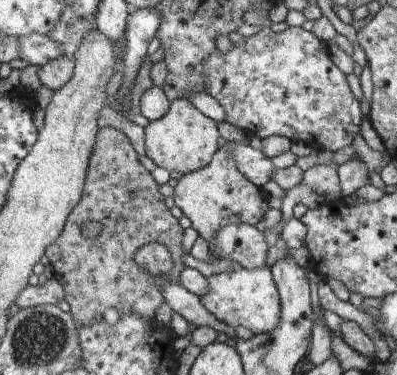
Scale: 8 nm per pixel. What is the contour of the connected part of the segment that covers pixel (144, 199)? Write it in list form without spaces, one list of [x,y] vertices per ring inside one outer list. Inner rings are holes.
[[[103,127],[97,135],[97,146],[93,151],[92,163],[89,163],[88,179],[84,180],[83,198],[68,216],[67,225],[60,238],[49,247],[47,257],[52,266],[54,278],[64,290],[64,301],[71,306],[70,314],[83,326],[103,319],[103,313],[108,307],[118,310],[119,314],[138,314],[144,319],[155,322],[155,309],[163,303],[159,293],[159,285],[155,277],[137,264],[135,253],[148,244],[163,245],[175,260],[186,253],[182,248],[184,229],[165,206],[163,195],[157,190],[157,183],[150,172],[143,167],[138,159],[130,140],[117,127]],[[93,221],[101,225],[101,233],[93,239],[83,237],[83,225]]]

